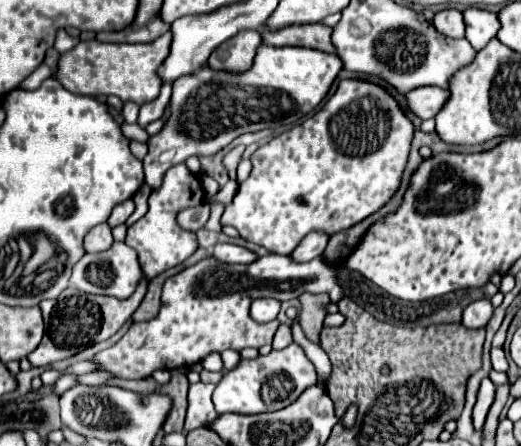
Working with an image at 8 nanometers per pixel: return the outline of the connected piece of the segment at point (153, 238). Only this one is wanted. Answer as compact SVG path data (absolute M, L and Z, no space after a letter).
M176 165L174 169L168 169L162 187L158 191L152 191L150 195L148 213L140 221L136 221L132 227L128 227L128 235L126 235L126 245L136 249L140 267L146 277L152 279L162 271L180 265L184 259L188 259L196 251L198 247L196 233L182 229L176 221L176 215L186 207L200 205L202 201L204 201L204 189L198 177L192 175L186 169L186 165Z

